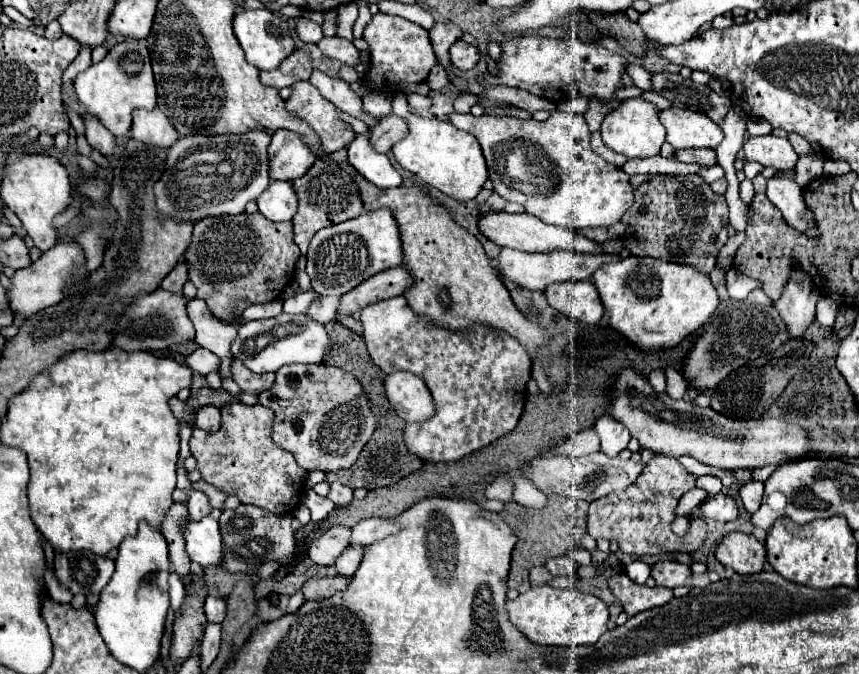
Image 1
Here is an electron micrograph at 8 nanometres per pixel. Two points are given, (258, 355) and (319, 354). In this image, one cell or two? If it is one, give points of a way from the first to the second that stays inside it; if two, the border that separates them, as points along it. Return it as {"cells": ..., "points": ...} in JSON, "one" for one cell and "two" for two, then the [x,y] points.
{"cells":"one","points":[[288,352]]}

